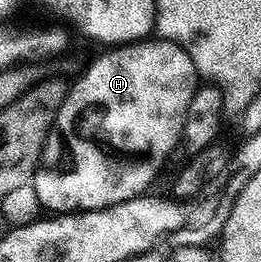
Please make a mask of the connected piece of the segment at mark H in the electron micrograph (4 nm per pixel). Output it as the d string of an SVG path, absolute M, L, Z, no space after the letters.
M149 37L139 43L122 43L109 46L80 76L71 80L66 101L62 101L62 109L58 109L56 125L48 134L44 143L44 152L40 155L40 165L32 177L31 184L36 187L38 201L41 208L48 213L75 213L81 211L100 211L104 207L113 207L119 203L128 203L132 199L139 199L144 191L156 179L156 174L164 167L164 162L172 155L172 150L182 143L186 109L190 109L190 97L194 97L198 86L198 76L194 61L176 43L159 37Z

